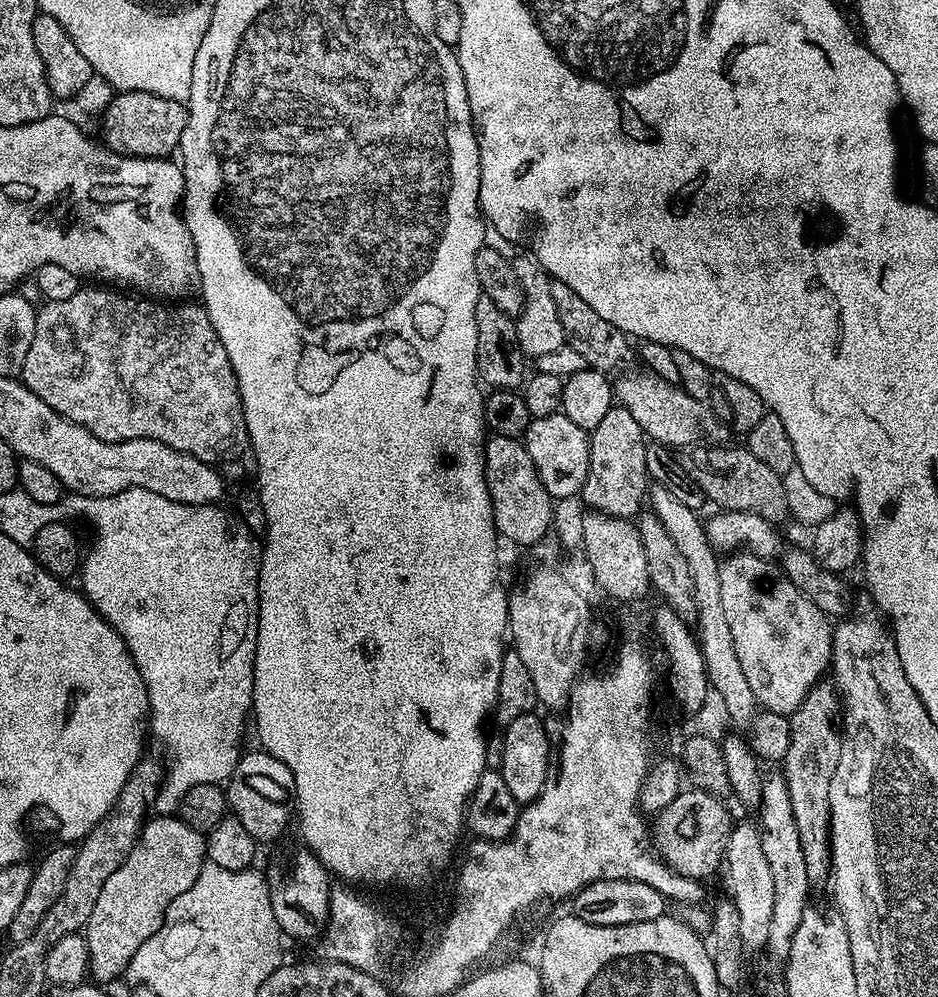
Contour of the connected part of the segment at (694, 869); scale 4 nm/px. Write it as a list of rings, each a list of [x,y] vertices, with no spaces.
[[[684,790],[665,809],[655,813],[656,825],[650,828],[650,844],[673,872],[704,882],[707,876],[721,871],[734,823],[734,817],[724,803],[721,797],[711,796],[708,792]]]

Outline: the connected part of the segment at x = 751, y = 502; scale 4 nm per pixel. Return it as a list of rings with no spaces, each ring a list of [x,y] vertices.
[[[747,447],[720,448],[712,457],[703,456],[696,452],[692,456],[690,471],[695,476],[698,486],[703,490],[705,497],[717,505],[717,509],[725,512],[745,512],[746,514],[758,514],[758,518],[766,518],[772,524],[783,525],[783,520],[789,519],[788,503],[786,502],[786,490],[784,489],[784,477],[774,470],[770,470],[765,463],[760,462],[754,454],[748,452]]]

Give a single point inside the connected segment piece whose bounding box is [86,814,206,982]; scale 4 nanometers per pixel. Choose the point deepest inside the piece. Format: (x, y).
(168, 856)

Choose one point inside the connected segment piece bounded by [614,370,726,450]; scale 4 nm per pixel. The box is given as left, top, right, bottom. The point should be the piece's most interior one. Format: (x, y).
(667, 415)

